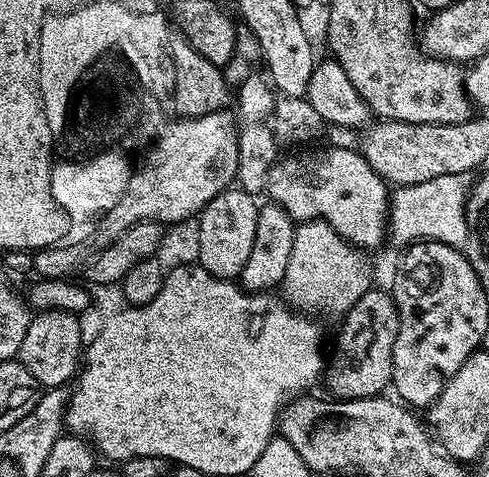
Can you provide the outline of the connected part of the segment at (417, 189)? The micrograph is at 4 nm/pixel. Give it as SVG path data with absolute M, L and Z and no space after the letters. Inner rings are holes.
M443 174L443 178L431 178L431 182L419 182L415 186L400 186L389 197L389 219L387 236L390 241L408 246L419 240L434 240L449 244L453 248L461 248L467 238L467 218L465 202L469 199L471 180L468 175Z

